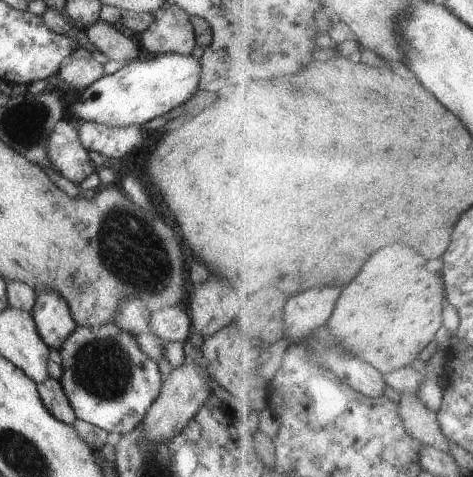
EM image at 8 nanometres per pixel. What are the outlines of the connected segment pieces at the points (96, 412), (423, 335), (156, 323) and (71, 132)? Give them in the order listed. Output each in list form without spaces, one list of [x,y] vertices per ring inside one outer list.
[[[114,323],[100,327],[78,325],[68,336],[59,352],[62,357],[63,371],[60,382],[75,415],[84,422],[93,424],[114,437],[123,435],[138,427],[150,405],[159,396],[162,376],[157,362],[148,358],[138,346],[136,339]]]
[[[394,244],[370,258],[358,282],[346,290],[344,298],[337,304],[338,310],[329,324],[333,336],[342,343],[346,353],[356,354],[387,375],[410,366],[436,340],[436,332],[444,326],[444,306],[447,300],[444,278],[442,274],[428,270],[428,258],[420,256],[412,246]]]
[[[179,307],[151,312],[150,326],[163,341],[183,343],[190,338],[193,328],[191,318]]]
[[[58,121],[46,144],[51,166],[68,180],[80,185],[89,174],[95,172],[95,164],[90,161],[88,150],[82,146],[75,124]]]

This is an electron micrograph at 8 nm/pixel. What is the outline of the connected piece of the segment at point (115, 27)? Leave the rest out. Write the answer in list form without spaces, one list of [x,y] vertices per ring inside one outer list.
[[[98,20],[84,29],[89,41],[110,61],[129,62],[140,56],[140,48],[133,37],[124,36],[118,24]]]

